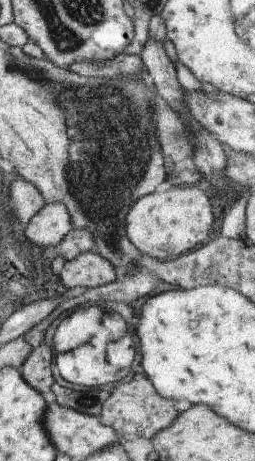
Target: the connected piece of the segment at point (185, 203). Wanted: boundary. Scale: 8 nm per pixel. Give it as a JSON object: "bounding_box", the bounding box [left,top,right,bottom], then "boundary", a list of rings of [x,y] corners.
{"bounding_box":[125,185,218,261],"boundary":[[[165,185],[138,198],[126,213],[125,232],[140,253],[157,261],[168,261],[205,244],[215,234],[218,221],[211,212],[212,198],[191,185]]]}

